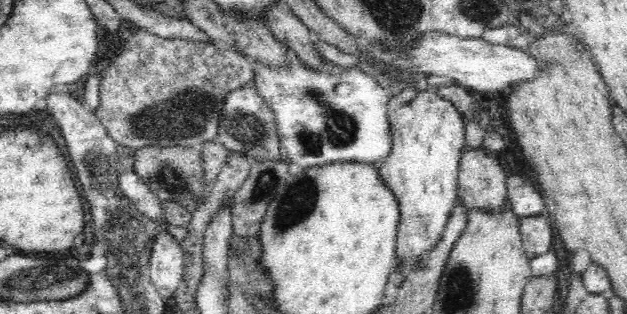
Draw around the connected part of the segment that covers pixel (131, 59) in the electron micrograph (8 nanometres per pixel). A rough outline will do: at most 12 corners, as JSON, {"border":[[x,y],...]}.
{"border":[[136,27],[94,115],[118,145],[216,139],[253,60]]}

